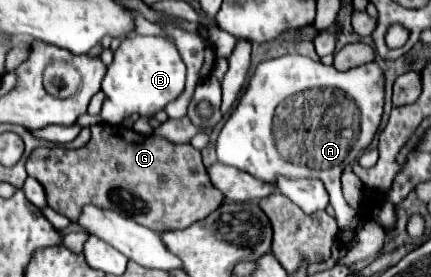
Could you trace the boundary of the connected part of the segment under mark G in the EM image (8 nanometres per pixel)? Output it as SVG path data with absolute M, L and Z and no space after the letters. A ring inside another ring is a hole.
M118 124L90 126L90 132L92 132L92 138L84 148L78 148L78 150L60 148L58 160L56 160L56 146L34 148L26 160L26 172L28 176L36 178L44 186L48 206L64 214L68 220L78 220L82 214L82 208L88 204L94 204L98 208L114 210L126 218L132 218L142 226L156 230L158 234L164 234L168 230L182 230L198 220L204 220L222 204L222 194L212 186L210 176L202 164L200 150L196 150L192 144L178 146L154 134L148 134L148 136L136 134L134 130ZM158 190L160 190L160 222L158 222Z

